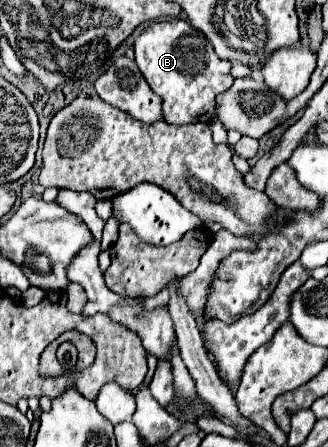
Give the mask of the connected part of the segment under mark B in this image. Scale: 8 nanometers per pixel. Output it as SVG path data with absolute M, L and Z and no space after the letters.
M182 18L150 24L134 40L134 54L142 76L154 94L162 98L162 118L168 124L210 122L210 116L214 118L216 112L216 96L226 92L234 82L230 74L232 62L220 60L206 36Z

